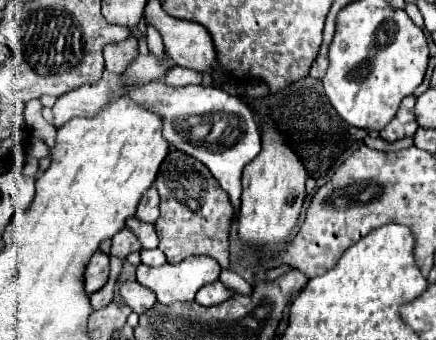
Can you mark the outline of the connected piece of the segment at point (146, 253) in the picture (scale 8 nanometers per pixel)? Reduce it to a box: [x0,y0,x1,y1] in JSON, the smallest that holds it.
[140,250,166,266]

